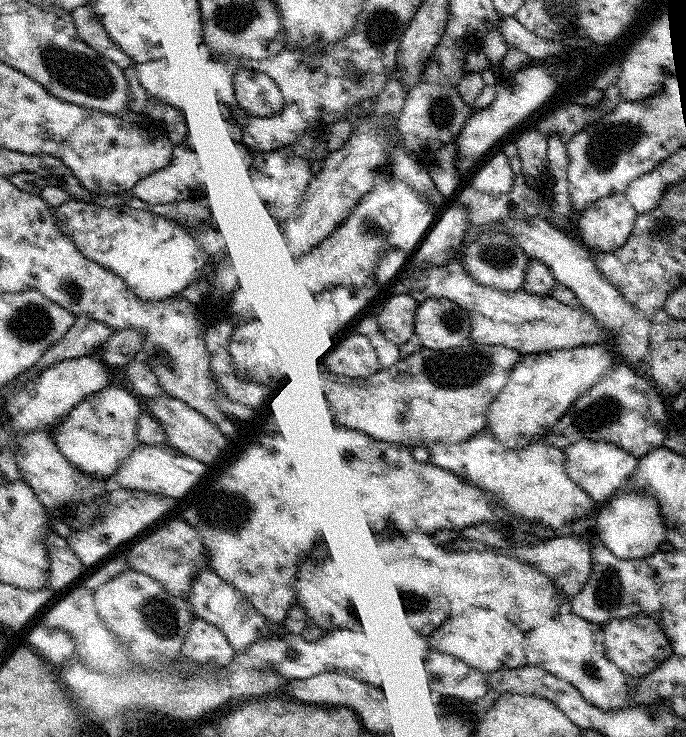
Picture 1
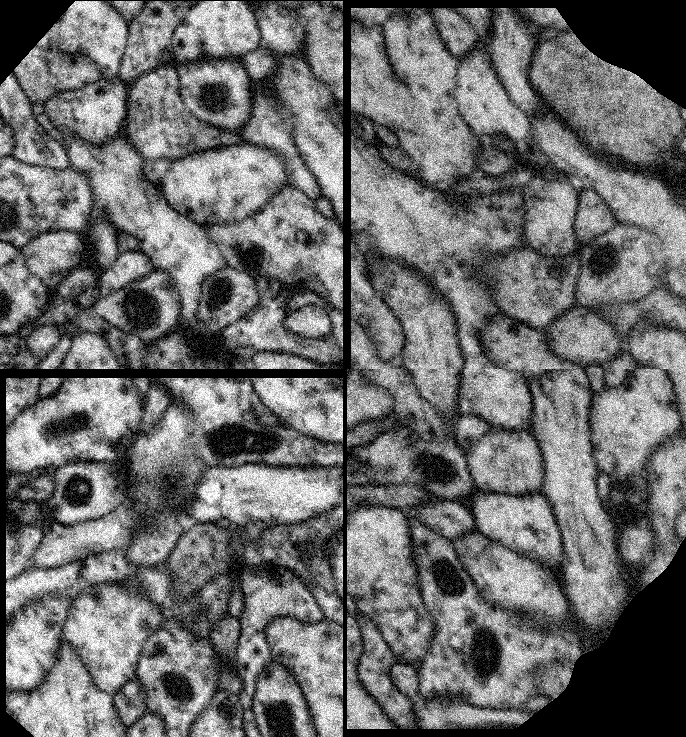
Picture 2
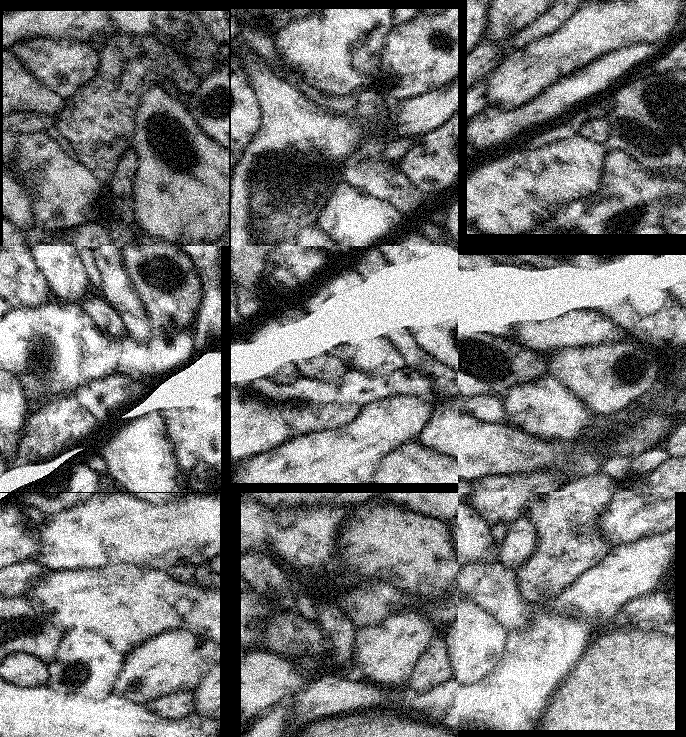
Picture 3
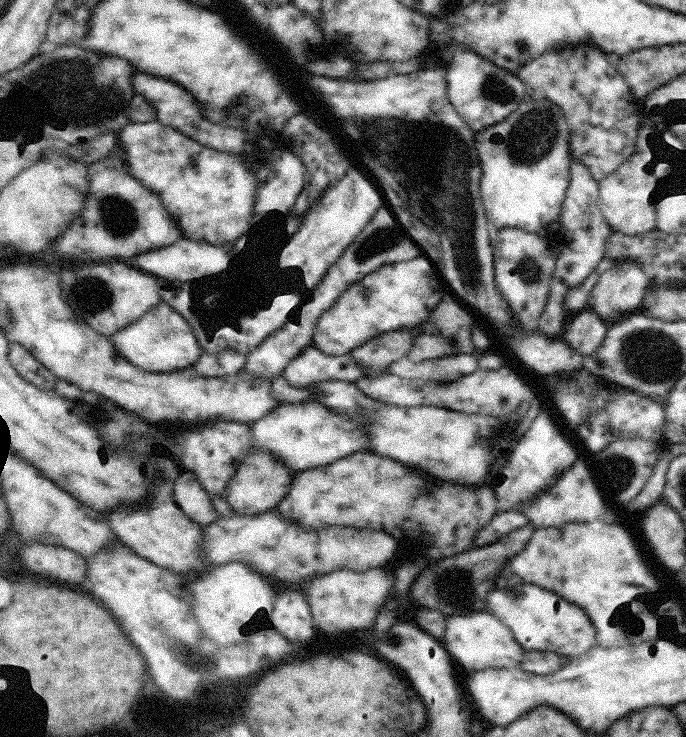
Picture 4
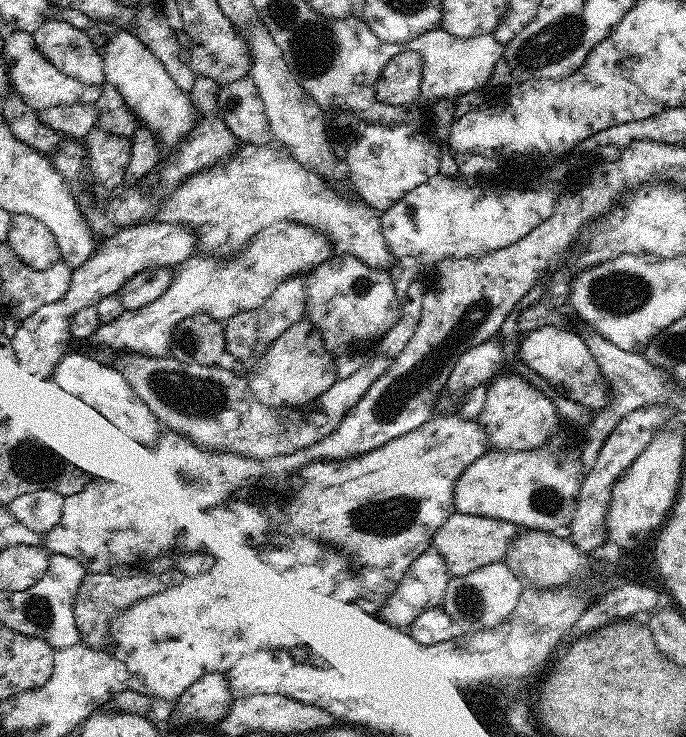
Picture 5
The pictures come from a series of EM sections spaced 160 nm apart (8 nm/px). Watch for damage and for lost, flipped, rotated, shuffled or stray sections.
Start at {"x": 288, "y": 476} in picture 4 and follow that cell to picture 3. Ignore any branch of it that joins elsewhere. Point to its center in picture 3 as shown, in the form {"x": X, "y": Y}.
{"x": 460, "y": 533}

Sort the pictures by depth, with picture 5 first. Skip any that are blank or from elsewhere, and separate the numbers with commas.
5, 1, 2, 3, 4

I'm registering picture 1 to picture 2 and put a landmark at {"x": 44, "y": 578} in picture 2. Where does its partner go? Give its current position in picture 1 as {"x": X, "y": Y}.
{"x": 405, "y": 14}

